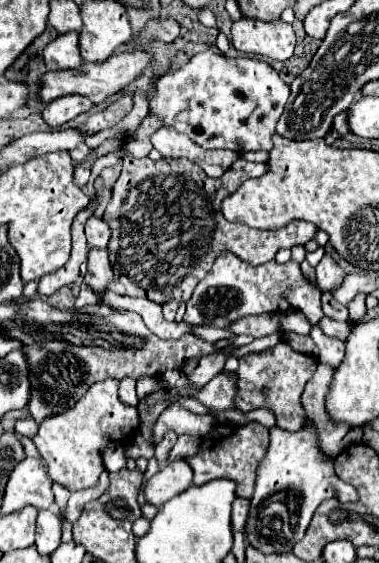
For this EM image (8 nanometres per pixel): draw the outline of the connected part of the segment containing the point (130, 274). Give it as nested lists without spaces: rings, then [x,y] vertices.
[[[123,156],[123,172],[113,184],[111,200],[105,208],[103,220],[111,228],[111,240],[107,244],[107,252],[111,258],[113,268],[117,270],[115,280],[109,284],[109,290],[115,294],[123,296],[135,296],[135,298],[147,298],[157,304],[165,304],[167,300],[179,300],[187,302],[197,286],[199,280],[207,276],[211,270],[215,258],[223,252],[229,250],[237,254],[241,260],[259,266],[275,258],[277,250],[281,248],[293,248],[293,246],[305,246],[309,240],[315,238],[319,228],[309,222],[291,222],[291,226],[285,226],[283,230],[253,230],[243,224],[235,224],[223,218],[221,210],[221,200],[227,194],[233,194],[245,180],[263,176],[269,170],[267,164],[251,164],[243,158],[227,170],[221,178],[213,180],[203,170],[185,160],[185,158],[161,158],[159,162],[153,162],[149,158],[133,158],[133,156]]]

